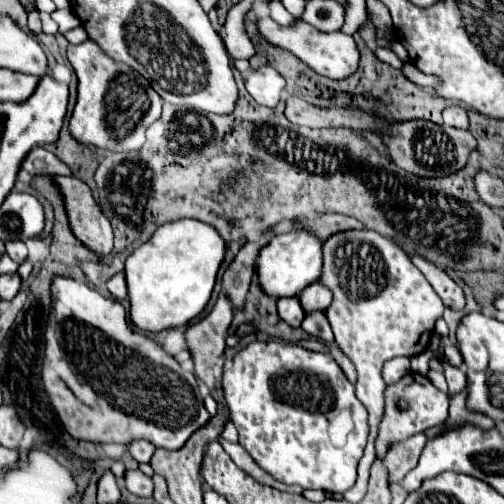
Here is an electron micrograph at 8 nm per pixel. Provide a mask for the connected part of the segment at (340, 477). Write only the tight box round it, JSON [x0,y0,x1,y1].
[222,340,368,492]

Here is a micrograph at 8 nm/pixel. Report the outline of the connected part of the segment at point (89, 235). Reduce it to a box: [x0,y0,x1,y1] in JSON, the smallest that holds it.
[56,176,112,258]

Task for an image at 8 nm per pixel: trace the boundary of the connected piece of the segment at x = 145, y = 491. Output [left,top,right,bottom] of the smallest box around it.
[124,470,154,496]

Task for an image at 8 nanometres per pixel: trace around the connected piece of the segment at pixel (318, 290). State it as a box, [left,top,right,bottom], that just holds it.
[300,282,332,312]

